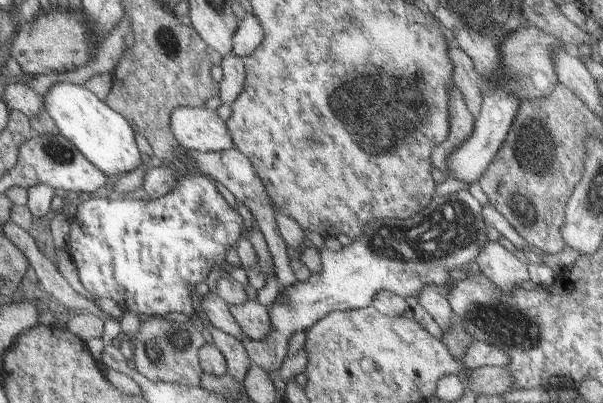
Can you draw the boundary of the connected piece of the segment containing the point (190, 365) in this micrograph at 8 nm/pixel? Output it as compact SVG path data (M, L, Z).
M152 316L142 322L135 334L134 360L136 370L148 379L159 382L182 382L182 384L200 384L203 374L200 350L207 345L202 332L192 322L174 322Z

